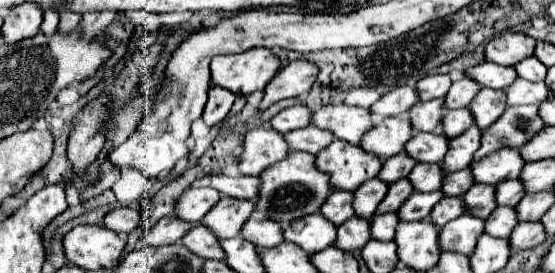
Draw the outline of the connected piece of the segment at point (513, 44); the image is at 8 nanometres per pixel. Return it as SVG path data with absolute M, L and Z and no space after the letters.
M505 32L495 36L487 46L485 46L485 60L495 62L501 66L513 66L529 56L533 56L535 40L531 36L525 36L523 32Z

